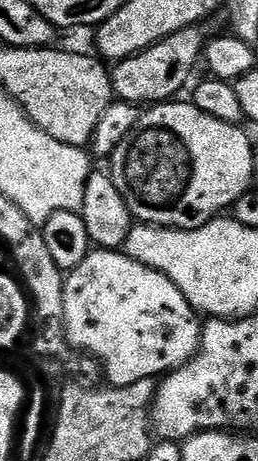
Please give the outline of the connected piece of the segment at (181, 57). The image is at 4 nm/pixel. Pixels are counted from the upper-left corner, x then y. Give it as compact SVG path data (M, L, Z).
M198 26L186 27L184 31L165 37L157 45L114 64L111 71L114 98L136 105L154 105L174 100L178 96L175 94L187 82L192 82L191 74L195 71L195 62L199 63L204 54L205 36L199 30Z

